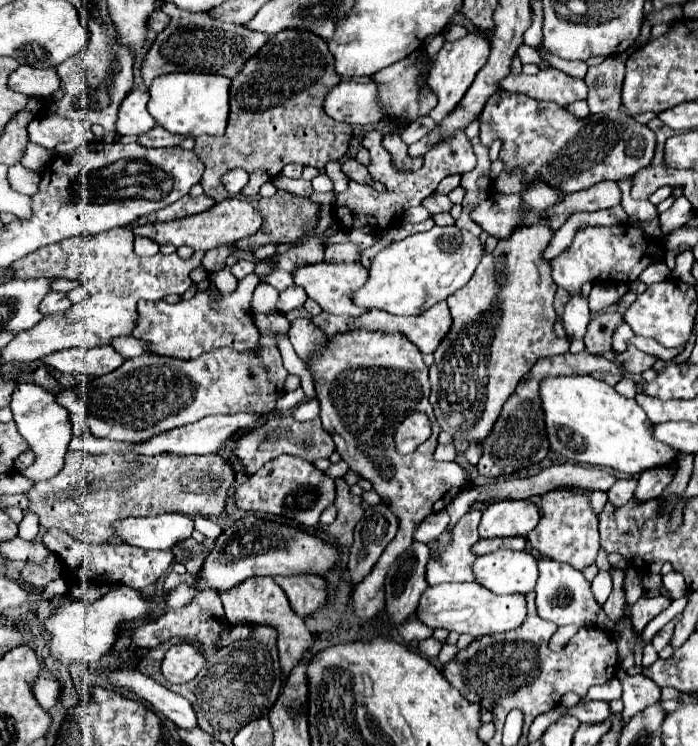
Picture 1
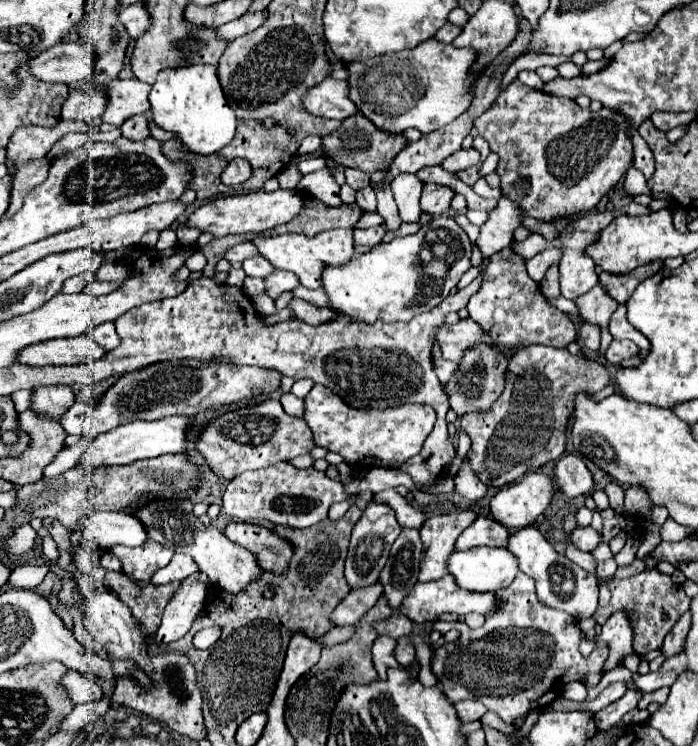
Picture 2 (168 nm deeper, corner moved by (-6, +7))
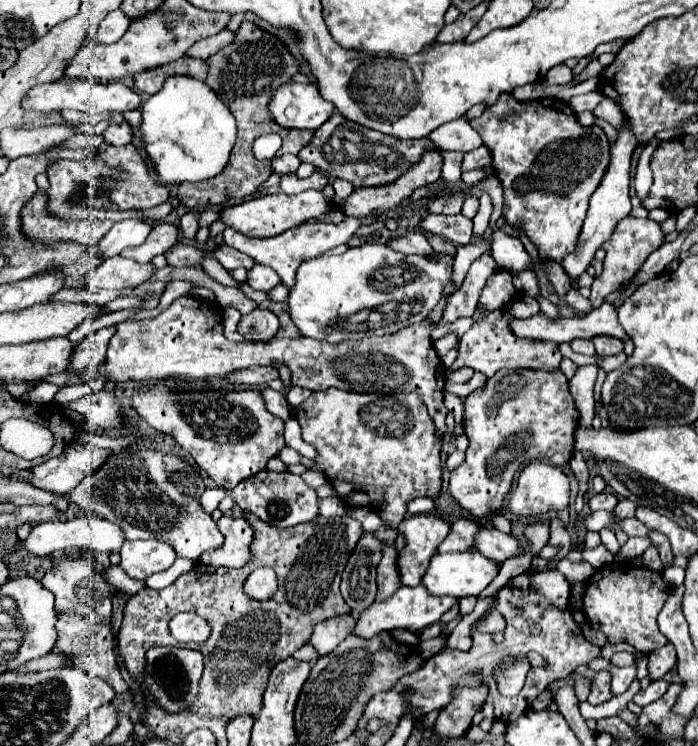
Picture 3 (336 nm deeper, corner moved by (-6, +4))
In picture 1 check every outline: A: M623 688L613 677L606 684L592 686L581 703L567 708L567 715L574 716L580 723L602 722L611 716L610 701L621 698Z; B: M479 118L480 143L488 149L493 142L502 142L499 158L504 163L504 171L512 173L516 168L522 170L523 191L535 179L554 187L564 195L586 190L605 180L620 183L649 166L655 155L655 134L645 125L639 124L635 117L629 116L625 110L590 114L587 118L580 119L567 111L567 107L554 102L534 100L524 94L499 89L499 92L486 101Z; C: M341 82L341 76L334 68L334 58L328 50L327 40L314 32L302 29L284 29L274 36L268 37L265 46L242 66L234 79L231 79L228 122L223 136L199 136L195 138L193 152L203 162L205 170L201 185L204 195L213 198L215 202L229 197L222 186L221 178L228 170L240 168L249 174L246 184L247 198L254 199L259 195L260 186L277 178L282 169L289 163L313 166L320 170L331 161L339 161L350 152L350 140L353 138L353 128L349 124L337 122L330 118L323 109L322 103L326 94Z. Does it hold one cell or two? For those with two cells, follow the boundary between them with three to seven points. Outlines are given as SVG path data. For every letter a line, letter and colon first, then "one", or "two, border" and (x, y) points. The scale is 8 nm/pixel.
A: two, border (581, 703), (591, 699), (603, 699), (608, 703)
B: one
C: one

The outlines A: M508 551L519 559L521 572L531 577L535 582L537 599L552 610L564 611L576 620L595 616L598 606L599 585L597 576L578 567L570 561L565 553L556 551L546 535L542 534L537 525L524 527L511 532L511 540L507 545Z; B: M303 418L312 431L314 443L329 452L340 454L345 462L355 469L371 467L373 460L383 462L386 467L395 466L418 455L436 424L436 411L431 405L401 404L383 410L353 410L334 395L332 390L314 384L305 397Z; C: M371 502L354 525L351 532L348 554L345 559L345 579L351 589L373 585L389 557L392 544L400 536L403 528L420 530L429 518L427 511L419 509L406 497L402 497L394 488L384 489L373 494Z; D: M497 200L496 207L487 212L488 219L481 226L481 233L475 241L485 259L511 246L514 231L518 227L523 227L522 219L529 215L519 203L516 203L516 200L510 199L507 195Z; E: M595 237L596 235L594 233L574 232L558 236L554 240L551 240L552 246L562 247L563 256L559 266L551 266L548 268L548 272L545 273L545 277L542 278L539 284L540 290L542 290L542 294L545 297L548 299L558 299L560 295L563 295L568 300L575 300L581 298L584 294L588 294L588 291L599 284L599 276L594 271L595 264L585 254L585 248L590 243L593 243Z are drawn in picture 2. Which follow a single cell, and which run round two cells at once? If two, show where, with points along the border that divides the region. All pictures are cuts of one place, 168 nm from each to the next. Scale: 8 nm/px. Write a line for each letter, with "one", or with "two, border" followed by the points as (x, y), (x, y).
A: one
B: one
C: two, border (370, 502), (387, 504), (395, 512), (396, 520), (402, 528)
D: one
E: two, border (559, 266), (558, 284), (561, 294)

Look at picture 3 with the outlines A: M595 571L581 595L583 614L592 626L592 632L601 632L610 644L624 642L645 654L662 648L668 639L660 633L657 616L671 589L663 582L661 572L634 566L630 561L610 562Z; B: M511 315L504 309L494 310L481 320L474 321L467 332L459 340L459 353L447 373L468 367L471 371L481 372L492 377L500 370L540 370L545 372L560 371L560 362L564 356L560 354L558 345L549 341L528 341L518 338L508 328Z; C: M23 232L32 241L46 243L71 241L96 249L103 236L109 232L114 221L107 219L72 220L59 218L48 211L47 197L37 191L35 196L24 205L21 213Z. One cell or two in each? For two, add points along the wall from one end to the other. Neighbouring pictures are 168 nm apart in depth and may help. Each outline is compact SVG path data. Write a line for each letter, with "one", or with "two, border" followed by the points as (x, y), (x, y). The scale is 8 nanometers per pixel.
A: one
B: one
C: one

